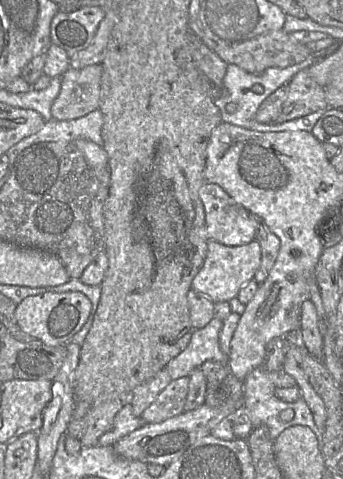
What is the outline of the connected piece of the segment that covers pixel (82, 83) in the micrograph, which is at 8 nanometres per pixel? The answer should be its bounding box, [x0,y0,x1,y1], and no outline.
[51,64,101,121]

